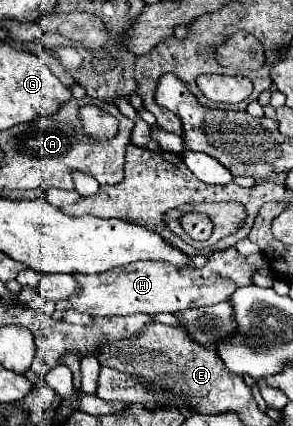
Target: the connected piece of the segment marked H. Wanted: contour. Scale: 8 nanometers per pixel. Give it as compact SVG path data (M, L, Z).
M236 247L214 251L208 265L196 267L174 267L162 261L136 261L124 267L114 267L100 275L74 275L80 289L68 297L72 309L88 313L92 317L114 317L114 315L134 315L134 313L178 313L188 307L206 307L230 299L230 295L244 285L252 283L252 271L244 261L244 255Z

